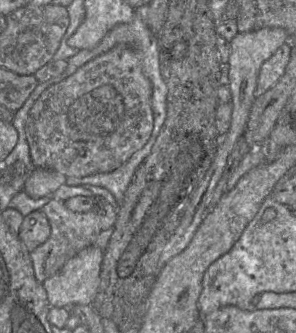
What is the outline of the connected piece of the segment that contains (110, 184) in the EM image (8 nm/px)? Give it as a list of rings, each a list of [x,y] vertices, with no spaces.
[[[153,128],[149,140],[142,148],[136,151],[125,163],[110,173],[99,173],[91,176],[81,178],[66,179],[67,185],[93,185],[99,186],[110,191],[117,202],[121,202],[125,191],[127,190],[132,177],[142,163],[142,161],[149,155],[157,136],[159,135],[160,128]]]

